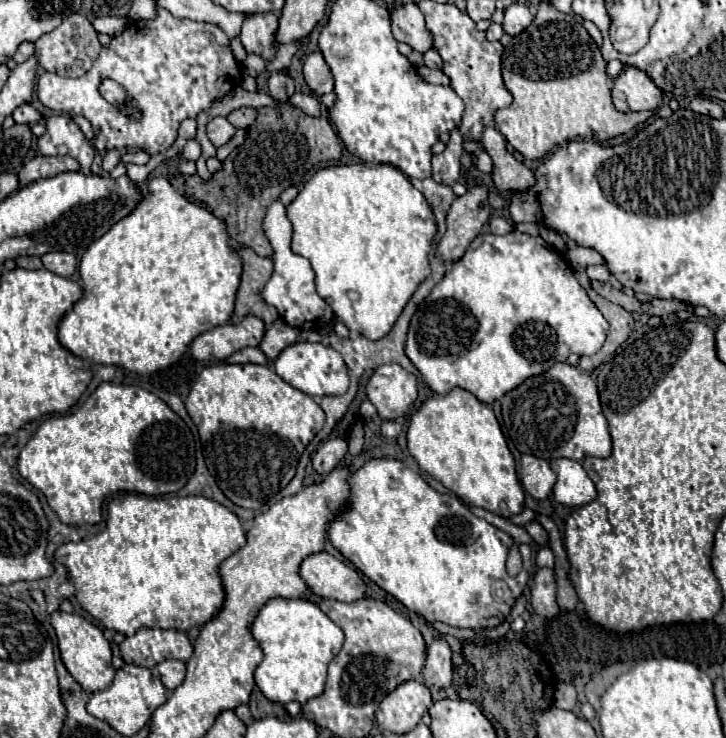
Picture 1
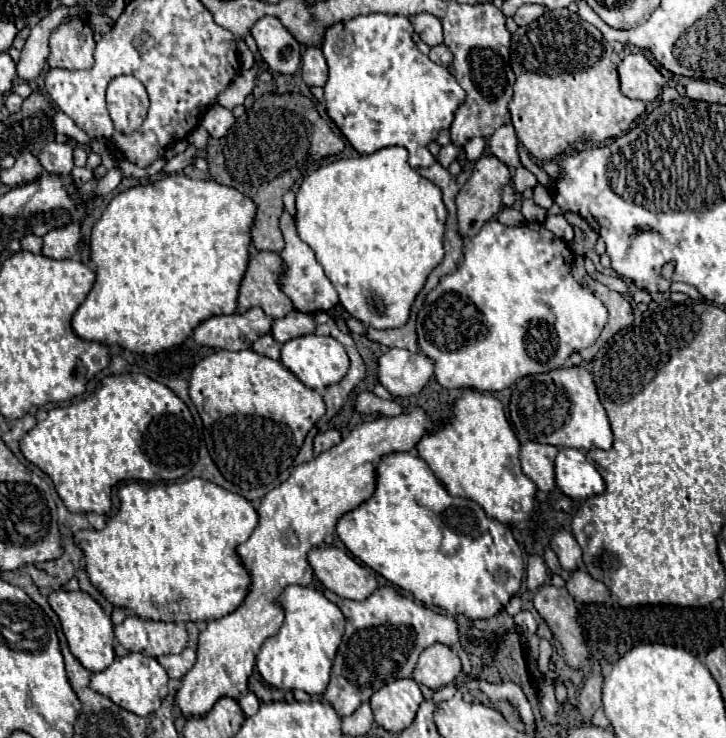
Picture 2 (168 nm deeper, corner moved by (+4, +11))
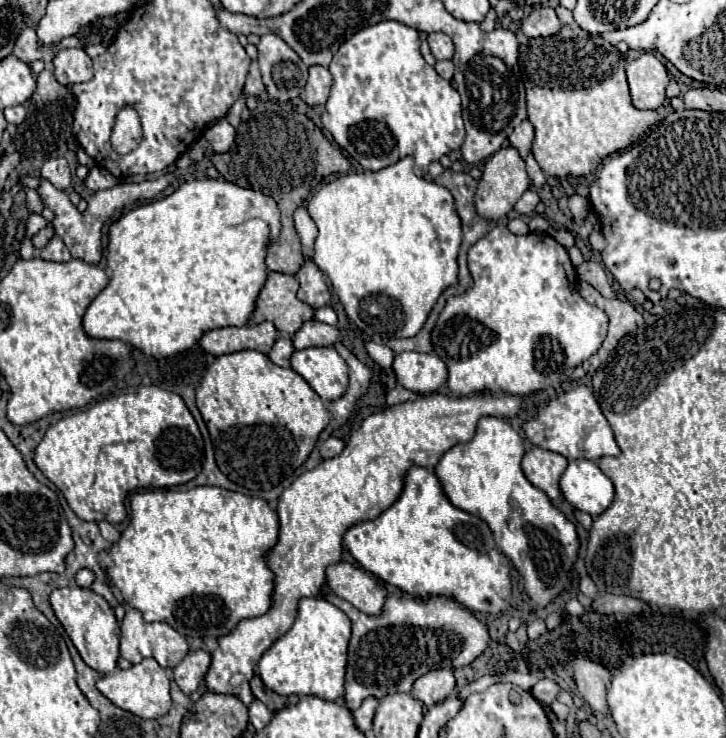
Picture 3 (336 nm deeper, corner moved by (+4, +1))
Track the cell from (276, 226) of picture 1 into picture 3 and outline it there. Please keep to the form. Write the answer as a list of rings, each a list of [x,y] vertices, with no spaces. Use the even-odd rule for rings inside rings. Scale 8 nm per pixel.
[[[306,258],[304,266],[298,270],[296,274],[300,288],[298,288],[298,298],[302,302],[306,302],[312,308],[322,308],[322,306],[330,306],[330,288],[322,276],[322,272],[318,270],[318,266]]]

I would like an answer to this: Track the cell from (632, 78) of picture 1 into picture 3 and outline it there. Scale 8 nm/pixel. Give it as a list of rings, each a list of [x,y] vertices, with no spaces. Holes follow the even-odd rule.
[[[650,52],[626,64],[632,104],[640,110],[658,110],[666,100],[666,84],[670,82],[664,64]]]

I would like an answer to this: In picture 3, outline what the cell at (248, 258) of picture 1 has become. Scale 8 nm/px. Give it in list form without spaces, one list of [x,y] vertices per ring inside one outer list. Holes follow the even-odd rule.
[[[268,272],[266,284],[256,300],[254,316],[248,324],[254,326],[254,322],[262,318],[272,322],[278,332],[294,334],[306,320],[314,316],[314,308],[296,298],[296,290],[298,280],[292,274]]]

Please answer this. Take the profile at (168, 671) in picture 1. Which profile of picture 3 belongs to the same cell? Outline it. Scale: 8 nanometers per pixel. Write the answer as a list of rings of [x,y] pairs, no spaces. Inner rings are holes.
[[[198,650],[198,652],[190,652],[174,670],[174,682],[178,684],[178,688],[184,692],[184,694],[192,694],[198,686],[200,686],[200,680],[202,676],[206,674],[210,666],[210,654],[204,652],[204,650]]]

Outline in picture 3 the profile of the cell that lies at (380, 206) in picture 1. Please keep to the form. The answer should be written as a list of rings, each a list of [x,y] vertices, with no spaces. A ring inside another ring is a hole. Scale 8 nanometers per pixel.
[[[406,156],[402,160],[398,160],[396,164],[392,166],[386,166],[378,172],[372,172],[372,170],[366,170],[366,172],[350,172],[350,174],[344,174],[340,178],[336,178],[334,182],[328,182],[324,184],[310,200],[308,200],[308,206],[306,206],[310,218],[316,222],[318,226],[318,236],[316,236],[316,242],[314,242],[314,252],[312,252],[312,260],[314,264],[328,276],[328,280],[332,282],[332,288],[334,292],[338,294],[344,310],[346,310],[346,316],[362,330],[366,332],[370,338],[410,338],[410,336],[416,336],[422,328],[422,324],[426,322],[428,318],[428,312],[432,310],[432,306],[436,304],[438,296],[442,294],[442,290],[446,286],[452,286],[456,282],[456,276],[458,276],[458,264],[456,264],[456,256],[458,256],[458,248],[460,248],[460,240],[462,240],[462,230],[460,230],[460,218],[454,210],[454,198],[452,194],[444,188],[444,186],[438,186],[436,182],[428,182],[424,178],[418,178],[414,174],[414,158]]]

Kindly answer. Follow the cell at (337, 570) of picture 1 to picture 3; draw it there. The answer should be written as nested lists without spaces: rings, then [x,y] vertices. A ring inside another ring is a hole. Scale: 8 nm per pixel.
[[[348,562],[328,566],[326,584],[338,598],[350,602],[364,614],[380,614],[388,594],[386,586],[376,576],[370,576],[366,570]]]

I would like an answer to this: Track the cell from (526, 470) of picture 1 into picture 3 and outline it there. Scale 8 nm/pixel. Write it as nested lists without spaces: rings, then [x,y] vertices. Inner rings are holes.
[[[538,446],[528,450],[522,458],[522,470],[526,480],[540,488],[550,500],[556,500],[560,496],[558,480],[566,470],[566,464],[568,460],[564,456],[550,450],[542,450]]]

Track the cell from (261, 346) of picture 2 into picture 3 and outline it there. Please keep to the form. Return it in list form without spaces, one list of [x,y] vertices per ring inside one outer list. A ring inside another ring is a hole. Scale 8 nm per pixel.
[[[282,336],[274,342],[272,350],[268,352],[268,358],[276,364],[276,366],[282,366],[282,368],[288,368],[290,366],[290,354],[294,352],[294,346],[290,342],[288,336]]]

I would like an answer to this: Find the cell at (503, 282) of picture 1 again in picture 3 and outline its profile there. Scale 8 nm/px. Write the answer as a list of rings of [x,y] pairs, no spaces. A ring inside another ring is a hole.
[[[496,224],[486,236],[482,236],[468,252],[468,268],[472,272],[472,280],[474,284],[460,296],[450,296],[446,300],[444,310],[438,316],[438,322],[432,330],[432,346],[434,346],[434,354],[440,356],[448,368],[448,388],[454,396],[472,396],[472,394],[480,394],[480,392],[492,392],[492,394],[528,394],[528,392],[536,392],[536,390],[546,390],[550,386],[560,386],[562,378],[570,376],[572,370],[582,364],[586,358],[590,358],[592,354],[598,352],[600,344],[606,338],[608,332],[608,316],[594,304],[586,302],[578,290],[576,290],[576,270],[568,258],[568,252],[564,246],[560,246],[552,236],[546,234],[524,234],[524,236],[516,236],[510,234],[510,230],[504,224]]]

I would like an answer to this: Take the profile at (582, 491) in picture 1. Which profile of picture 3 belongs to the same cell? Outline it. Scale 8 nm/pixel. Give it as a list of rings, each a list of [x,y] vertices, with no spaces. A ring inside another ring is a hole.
[[[570,460],[560,478],[564,498],[590,516],[602,514],[614,500],[614,484],[590,460]]]

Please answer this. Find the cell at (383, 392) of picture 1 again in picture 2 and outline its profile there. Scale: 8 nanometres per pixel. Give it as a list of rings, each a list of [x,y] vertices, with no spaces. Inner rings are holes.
[[[390,348],[378,362],[380,384],[394,396],[418,394],[434,374],[434,362],[422,352],[412,354],[406,348]]]

